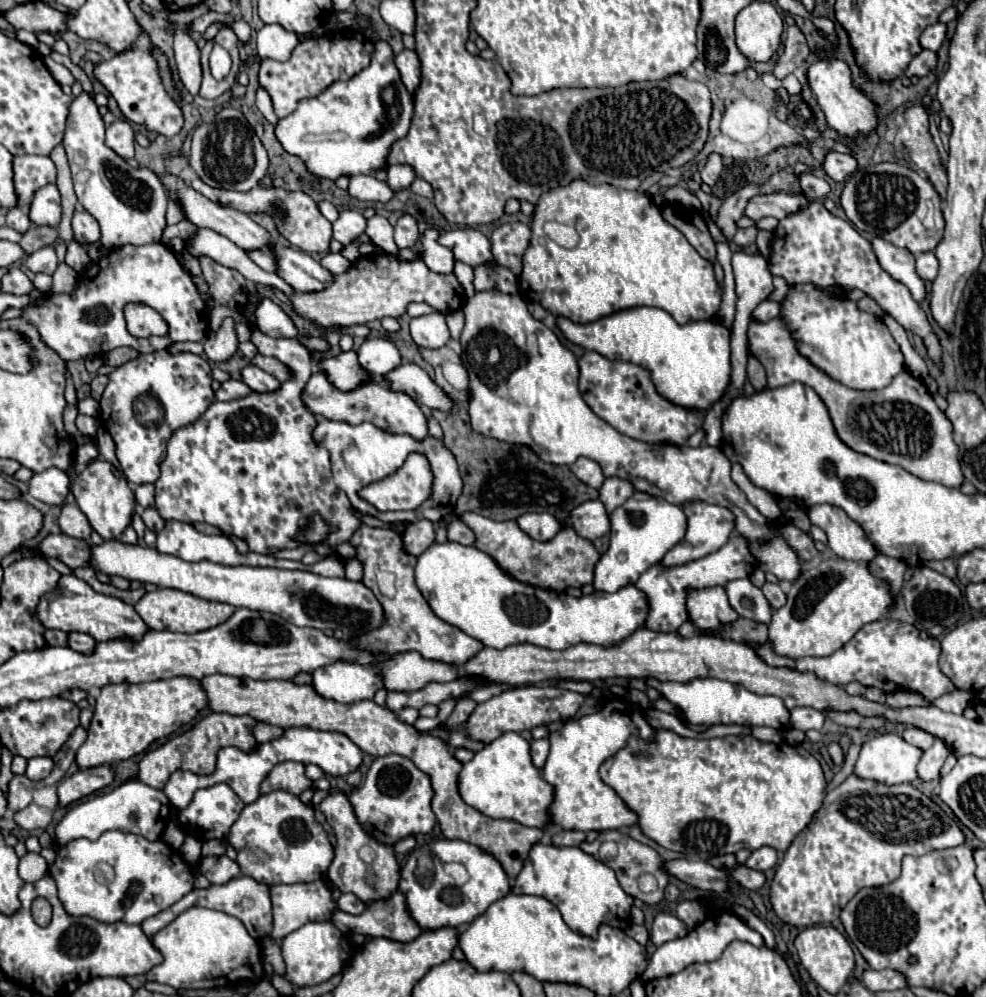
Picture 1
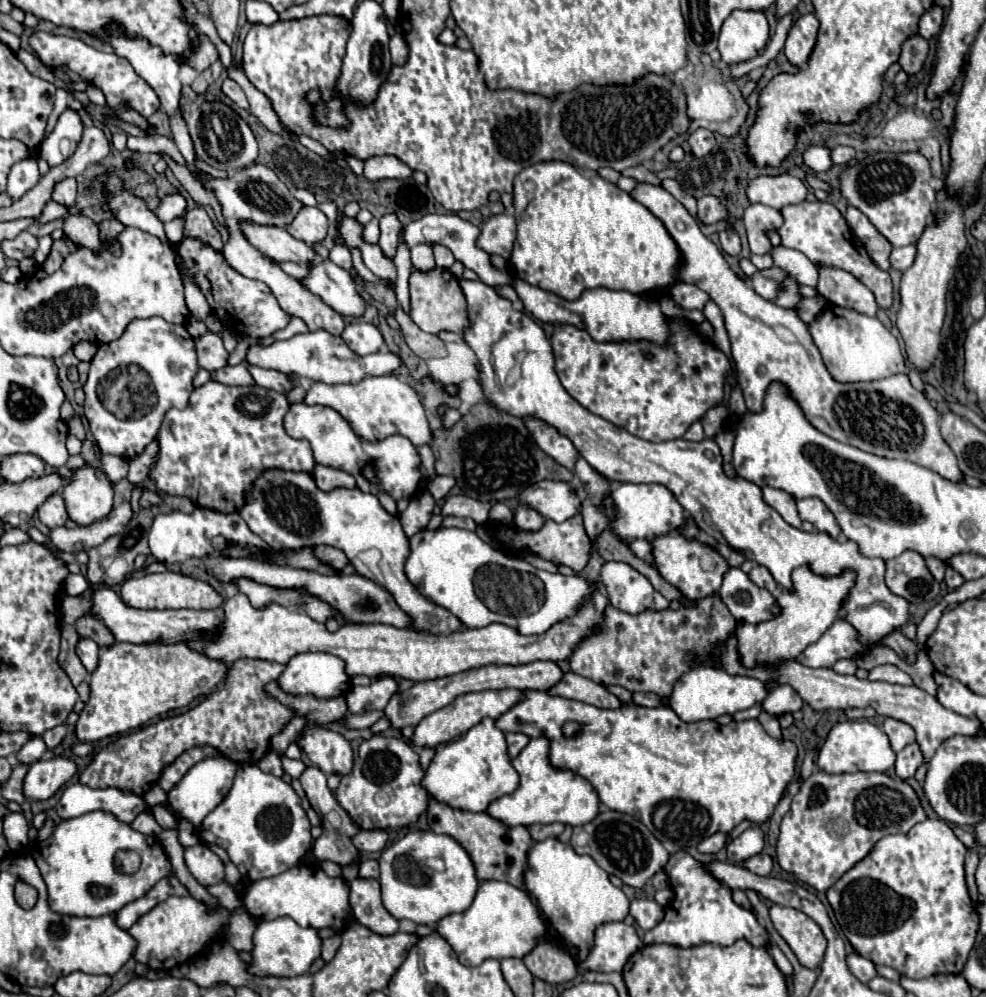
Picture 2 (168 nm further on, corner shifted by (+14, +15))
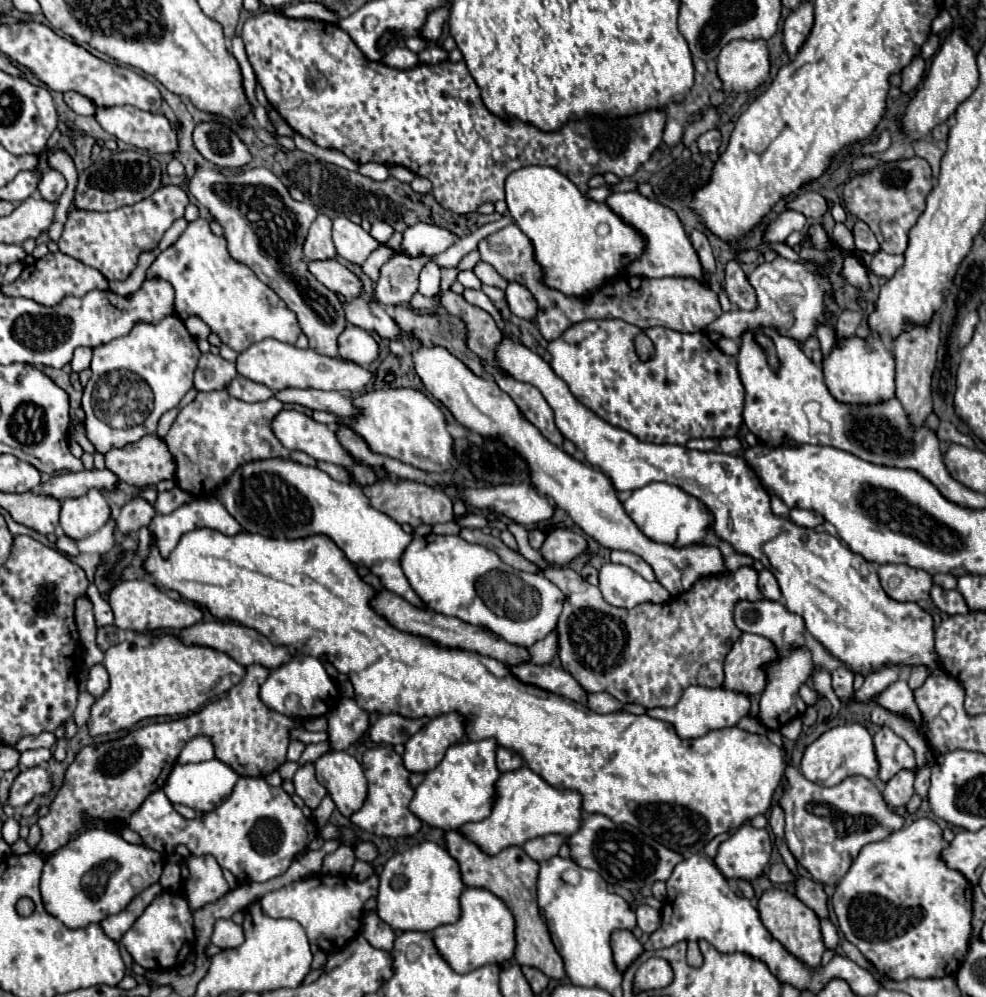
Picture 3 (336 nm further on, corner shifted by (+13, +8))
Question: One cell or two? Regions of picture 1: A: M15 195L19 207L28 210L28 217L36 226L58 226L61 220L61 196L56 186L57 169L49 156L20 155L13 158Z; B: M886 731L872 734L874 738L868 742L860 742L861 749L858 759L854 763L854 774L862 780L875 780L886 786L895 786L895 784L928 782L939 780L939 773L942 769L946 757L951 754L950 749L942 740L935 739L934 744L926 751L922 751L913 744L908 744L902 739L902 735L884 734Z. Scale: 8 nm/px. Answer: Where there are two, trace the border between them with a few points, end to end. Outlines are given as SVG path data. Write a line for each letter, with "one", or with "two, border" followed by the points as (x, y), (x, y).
A: two, border (54, 183), (47, 183), (40, 187), (32, 195), (28, 209)
B: two, border (923, 751), (916, 765), (918, 781)

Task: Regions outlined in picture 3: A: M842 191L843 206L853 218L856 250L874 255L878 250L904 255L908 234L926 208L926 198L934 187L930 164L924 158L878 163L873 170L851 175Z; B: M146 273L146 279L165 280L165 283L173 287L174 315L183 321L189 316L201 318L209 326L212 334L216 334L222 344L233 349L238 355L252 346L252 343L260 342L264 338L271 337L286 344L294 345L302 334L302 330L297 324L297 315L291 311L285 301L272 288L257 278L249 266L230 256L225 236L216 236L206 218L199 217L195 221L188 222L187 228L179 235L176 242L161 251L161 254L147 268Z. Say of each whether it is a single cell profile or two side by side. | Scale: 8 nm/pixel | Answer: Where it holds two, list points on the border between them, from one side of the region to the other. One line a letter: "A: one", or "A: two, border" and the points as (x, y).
A: two, border (853, 220), (856, 218), (860, 219), (871, 230), (880, 248)
B: one

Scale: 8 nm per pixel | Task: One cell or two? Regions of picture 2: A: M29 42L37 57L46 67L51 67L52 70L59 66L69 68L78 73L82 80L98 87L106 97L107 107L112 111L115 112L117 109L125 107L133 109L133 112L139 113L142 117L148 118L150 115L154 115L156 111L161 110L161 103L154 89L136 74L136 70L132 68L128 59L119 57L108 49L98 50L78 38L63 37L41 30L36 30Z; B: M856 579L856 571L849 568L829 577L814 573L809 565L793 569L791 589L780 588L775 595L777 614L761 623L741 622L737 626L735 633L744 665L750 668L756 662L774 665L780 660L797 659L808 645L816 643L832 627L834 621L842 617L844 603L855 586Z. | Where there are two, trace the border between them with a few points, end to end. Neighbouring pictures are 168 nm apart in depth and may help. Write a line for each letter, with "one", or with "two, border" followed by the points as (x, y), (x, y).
A: one
B: one

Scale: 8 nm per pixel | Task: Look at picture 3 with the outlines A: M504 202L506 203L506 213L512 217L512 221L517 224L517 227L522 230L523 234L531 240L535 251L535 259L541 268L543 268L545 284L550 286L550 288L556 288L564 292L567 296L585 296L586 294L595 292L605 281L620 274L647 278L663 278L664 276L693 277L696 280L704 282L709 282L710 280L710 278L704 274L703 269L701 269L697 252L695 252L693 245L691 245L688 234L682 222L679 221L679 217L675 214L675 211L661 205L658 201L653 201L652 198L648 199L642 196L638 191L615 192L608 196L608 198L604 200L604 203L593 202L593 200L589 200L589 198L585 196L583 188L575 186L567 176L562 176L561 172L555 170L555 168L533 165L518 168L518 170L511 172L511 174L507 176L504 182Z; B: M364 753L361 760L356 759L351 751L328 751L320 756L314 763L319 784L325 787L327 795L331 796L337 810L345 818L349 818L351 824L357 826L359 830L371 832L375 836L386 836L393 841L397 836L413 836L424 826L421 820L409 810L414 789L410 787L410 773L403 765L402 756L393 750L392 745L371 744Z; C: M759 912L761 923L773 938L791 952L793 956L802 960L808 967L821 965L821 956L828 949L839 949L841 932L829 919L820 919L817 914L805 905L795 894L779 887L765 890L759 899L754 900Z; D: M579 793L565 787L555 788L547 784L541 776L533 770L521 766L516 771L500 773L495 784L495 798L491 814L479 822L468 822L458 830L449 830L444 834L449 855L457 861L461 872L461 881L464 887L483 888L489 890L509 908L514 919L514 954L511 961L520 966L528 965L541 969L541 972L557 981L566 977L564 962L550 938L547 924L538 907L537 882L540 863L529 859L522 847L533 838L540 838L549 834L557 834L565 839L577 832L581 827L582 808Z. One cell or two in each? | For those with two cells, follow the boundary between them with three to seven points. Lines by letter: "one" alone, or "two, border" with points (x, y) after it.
A: two, border (603, 203), (632, 227), (644, 241), (640, 254), (631, 260), (620, 271), (621, 273)
B: two, border (361, 760), (361, 766), (367, 783), (366, 799), (349, 818)
C: two, border (820, 919), (820, 931), (826, 947)
D: two, border (457, 831), (489, 855), (493, 855), (509, 845), (521, 847)

